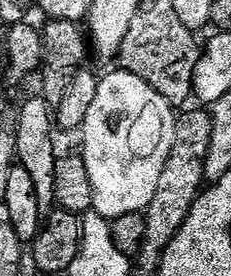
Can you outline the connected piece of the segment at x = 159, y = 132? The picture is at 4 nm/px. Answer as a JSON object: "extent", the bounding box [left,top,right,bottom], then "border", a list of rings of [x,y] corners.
{"extent":[80,73,178,219],"border":[[[109,73],[98,80],[95,103],[87,111],[80,134],[93,192],[92,212],[106,219],[141,213],[147,208],[159,175],[163,175],[163,163],[171,155],[171,143],[175,143],[178,114],[173,113],[174,102],[159,95],[138,73]]]}

